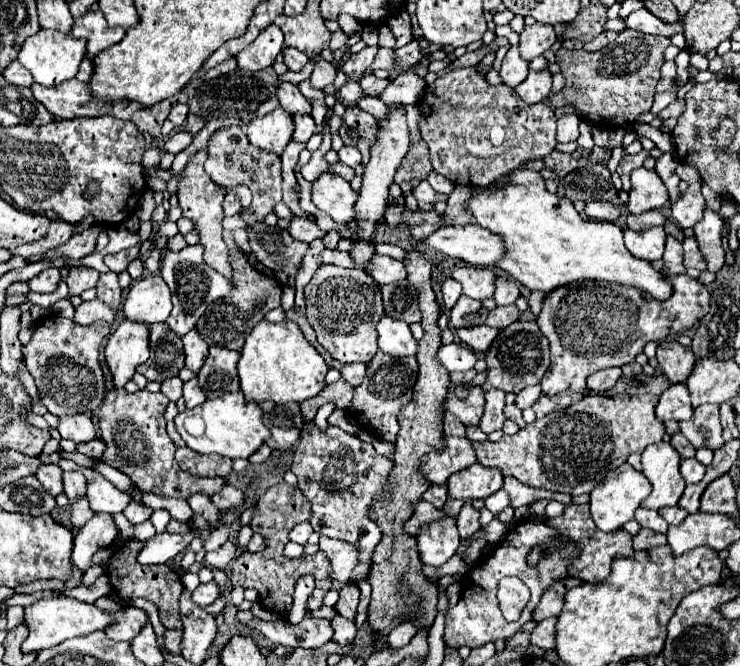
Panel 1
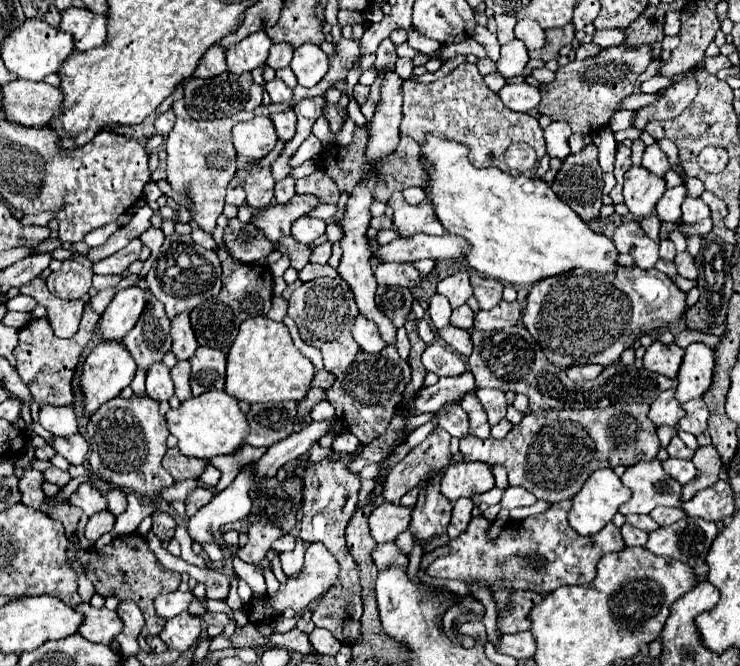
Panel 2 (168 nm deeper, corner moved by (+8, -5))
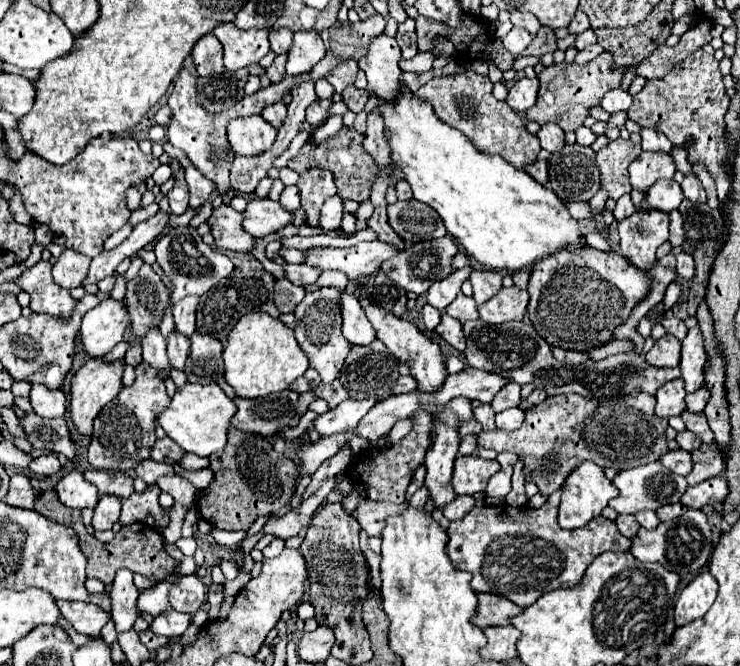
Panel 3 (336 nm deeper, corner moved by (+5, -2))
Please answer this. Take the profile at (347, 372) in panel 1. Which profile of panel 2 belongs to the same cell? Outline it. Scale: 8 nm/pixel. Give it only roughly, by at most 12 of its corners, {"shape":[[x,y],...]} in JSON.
{"shape":[[326,370],[316,372],[312,386],[330,388],[336,380]]}

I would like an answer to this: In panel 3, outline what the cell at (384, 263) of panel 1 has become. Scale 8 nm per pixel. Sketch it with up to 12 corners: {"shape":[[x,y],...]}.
{"shape":[[451,235],[415,243],[381,265],[391,281],[421,295],[455,271]]}

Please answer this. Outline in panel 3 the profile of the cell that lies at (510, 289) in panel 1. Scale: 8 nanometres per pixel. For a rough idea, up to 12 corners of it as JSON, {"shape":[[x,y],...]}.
{"shape":[[499,271],[471,273],[473,299],[489,301],[501,289]]}

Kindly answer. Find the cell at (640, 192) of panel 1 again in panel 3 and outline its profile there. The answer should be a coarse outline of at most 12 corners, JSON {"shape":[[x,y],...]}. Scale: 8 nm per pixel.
{"shape":[[643,151],[629,167],[631,187],[673,179],[669,153]]}

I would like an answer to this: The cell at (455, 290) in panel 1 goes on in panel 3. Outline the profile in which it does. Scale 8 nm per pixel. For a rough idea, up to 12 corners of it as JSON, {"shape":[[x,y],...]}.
{"shape":[[425,305],[423,323],[429,331],[439,325],[441,313]]}

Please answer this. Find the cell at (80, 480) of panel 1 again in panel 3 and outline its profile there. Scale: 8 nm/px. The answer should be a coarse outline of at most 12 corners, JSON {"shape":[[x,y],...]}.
{"shape":[[45,453],[29,463],[35,475],[55,475],[61,463],[55,453]]}

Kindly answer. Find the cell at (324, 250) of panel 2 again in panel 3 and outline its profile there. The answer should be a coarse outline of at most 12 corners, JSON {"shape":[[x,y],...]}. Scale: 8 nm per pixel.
{"shape":[[281,247],[285,263],[303,263],[305,251]]}

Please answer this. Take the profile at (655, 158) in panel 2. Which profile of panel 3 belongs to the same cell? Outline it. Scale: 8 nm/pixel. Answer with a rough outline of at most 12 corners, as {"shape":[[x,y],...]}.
{"shape":[[641,129],[643,151],[671,151],[671,141],[655,131]]}

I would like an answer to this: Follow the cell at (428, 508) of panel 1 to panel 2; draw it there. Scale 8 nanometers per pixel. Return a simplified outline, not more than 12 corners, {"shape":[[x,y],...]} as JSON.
{"shape":[[380,502],[368,518],[378,544],[408,528],[412,508]]}

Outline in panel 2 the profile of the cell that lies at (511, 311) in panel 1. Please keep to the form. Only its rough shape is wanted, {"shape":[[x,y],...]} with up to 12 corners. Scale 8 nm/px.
{"shape":[[500,302],[474,318],[476,330],[502,330],[520,318],[518,302]]}

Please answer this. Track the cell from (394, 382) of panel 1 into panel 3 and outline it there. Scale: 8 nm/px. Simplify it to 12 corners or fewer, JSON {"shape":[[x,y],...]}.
{"shape":[[379,339],[353,347],[339,377],[315,397],[385,399],[399,361]]}

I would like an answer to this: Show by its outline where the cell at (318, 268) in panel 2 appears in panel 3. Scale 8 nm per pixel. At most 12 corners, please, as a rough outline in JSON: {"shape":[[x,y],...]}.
{"shape":[[283,265],[291,283],[313,285],[321,275],[307,265]]}

